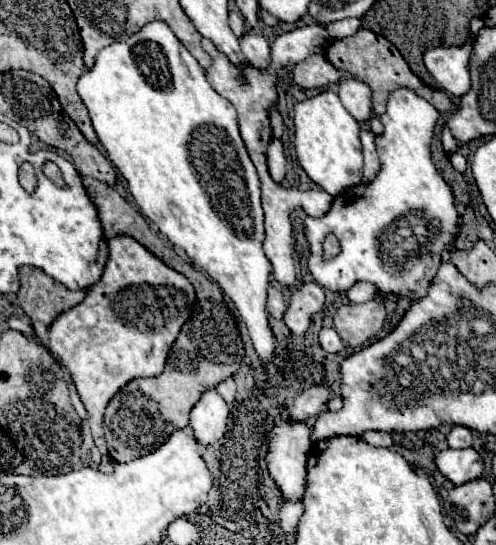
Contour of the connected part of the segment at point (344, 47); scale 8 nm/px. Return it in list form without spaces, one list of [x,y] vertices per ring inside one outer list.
[[[361,28],[355,36],[351,38],[343,38],[343,40],[333,40],[327,48],[325,48],[325,56],[327,60],[339,68],[339,70],[345,70],[349,72],[353,78],[359,78],[361,82],[365,82],[371,92],[373,92],[373,112],[379,116],[385,112],[385,104],[387,104],[387,98],[393,90],[399,90],[399,88],[409,88],[413,90],[417,96],[425,98],[431,106],[435,106],[441,114],[445,114],[449,108],[451,108],[451,102],[447,98],[447,94],[439,92],[439,90],[431,90],[429,86],[425,86],[413,72],[411,68],[407,66],[407,62],[403,60],[403,56],[399,54],[399,50],[383,36],[371,32],[371,30],[365,30]]]

